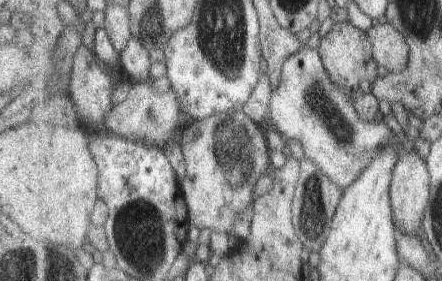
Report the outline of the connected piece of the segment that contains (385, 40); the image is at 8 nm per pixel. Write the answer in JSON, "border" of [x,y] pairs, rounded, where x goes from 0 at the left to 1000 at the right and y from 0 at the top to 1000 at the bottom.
{"border":[[[860,85],[837,110],[848,160],[848,199],[882,256],[912,256],[928,231],[928,153],[887,85]]]}

